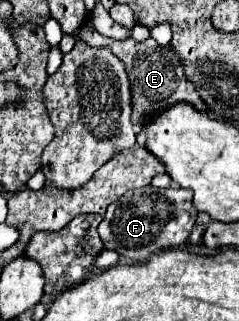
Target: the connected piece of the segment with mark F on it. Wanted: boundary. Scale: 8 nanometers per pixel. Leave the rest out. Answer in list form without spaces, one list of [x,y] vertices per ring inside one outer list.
[[[144,186],[126,192],[120,200],[112,202],[98,226],[100,240],[104,248],[118,252],[134,262],[144,262],[152,254],[180,246],[188,240],[194,224],[196,224],[198,210],[192,204],[190,190],[184,188],[168,188],[160,190],[154,186]]]

